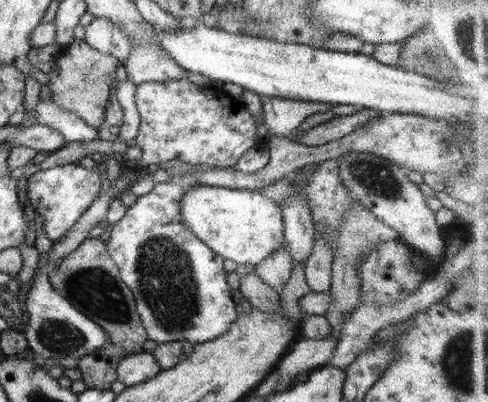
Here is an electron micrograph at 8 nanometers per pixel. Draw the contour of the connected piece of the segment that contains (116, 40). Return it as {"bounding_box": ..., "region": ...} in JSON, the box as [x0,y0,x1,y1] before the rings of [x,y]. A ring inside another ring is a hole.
{"bounding_box":[83,17,134,64],"region":[[[95,17],[85,30],[83,40],[91,48],[115,57],[119,64],[124,63],[134,49],[123,29],[111,19]]]}

